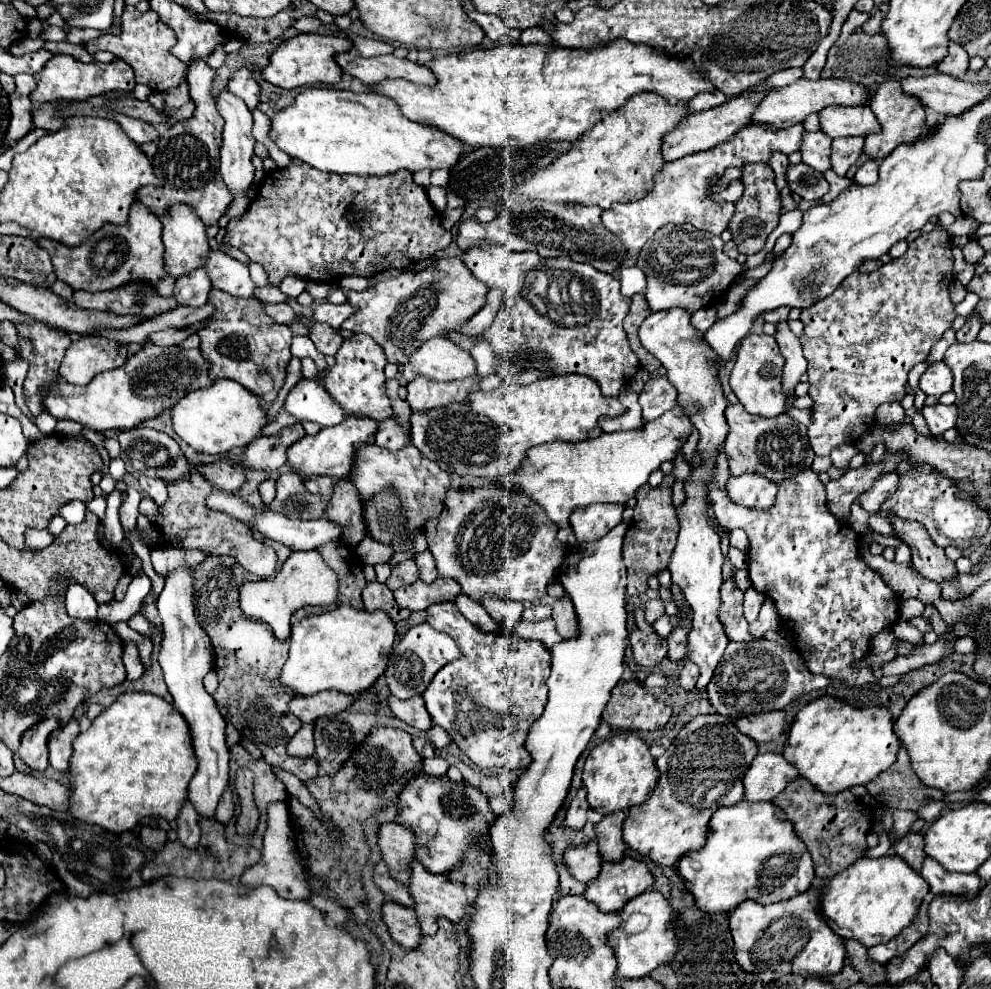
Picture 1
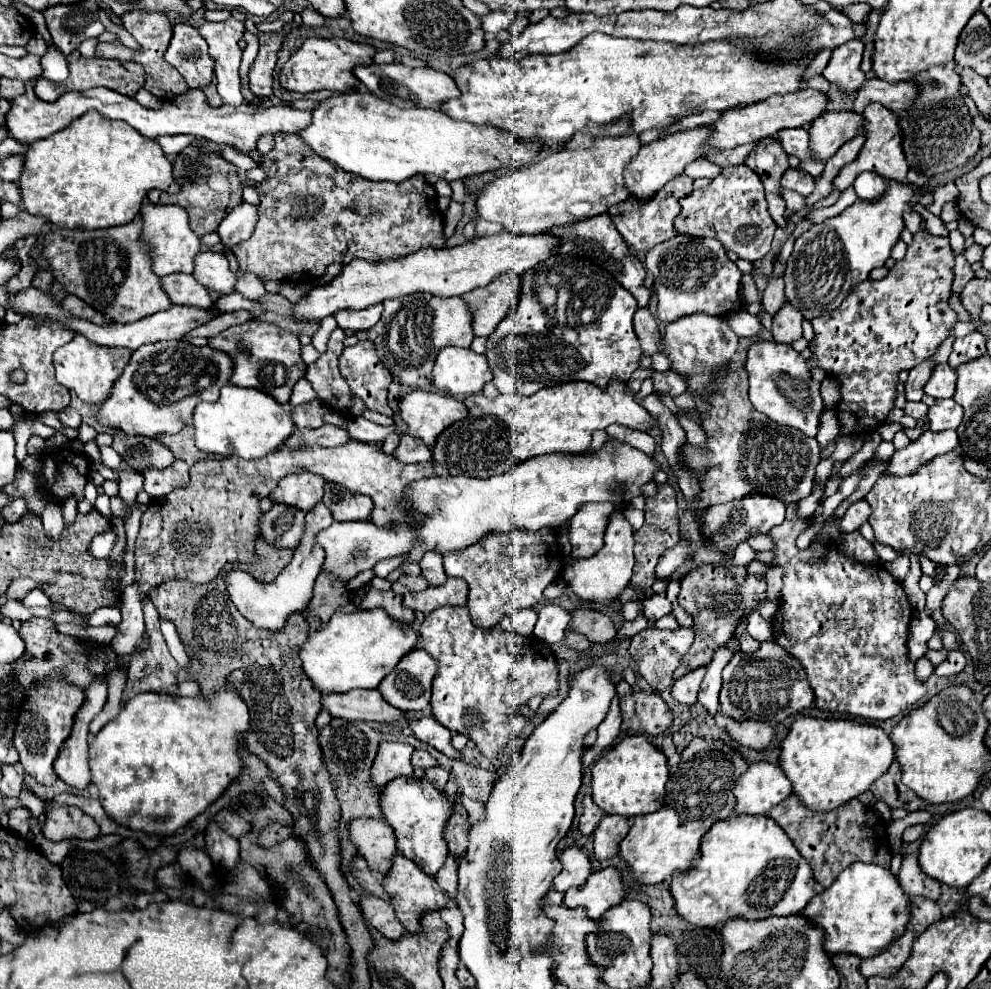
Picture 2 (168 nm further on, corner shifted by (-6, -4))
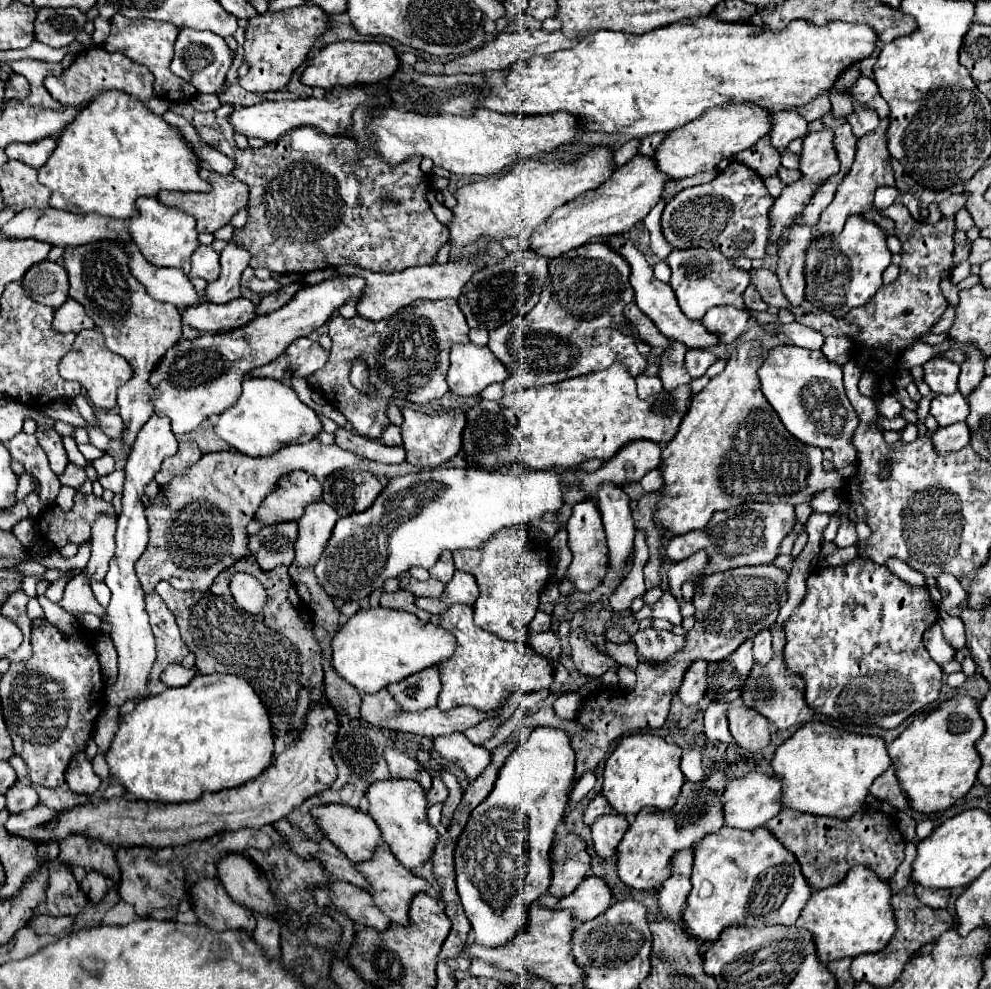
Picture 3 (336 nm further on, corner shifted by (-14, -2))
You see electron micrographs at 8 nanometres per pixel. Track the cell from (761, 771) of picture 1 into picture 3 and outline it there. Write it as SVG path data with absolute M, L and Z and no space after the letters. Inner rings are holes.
M748 773L740 779L732 779L726 785L726 791L720 799L722 813L724 813L724 825L738 827L738 829L748 829L748 831L764 827L782 809L780 789L782 789L782 783L778 783L778 779L768 777L764 773Z

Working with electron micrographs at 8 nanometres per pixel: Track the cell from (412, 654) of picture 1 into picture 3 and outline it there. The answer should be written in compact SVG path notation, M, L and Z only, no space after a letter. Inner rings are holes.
M436 667L420 671L418 675L412 675L410 679L404 679L402 683L394 683L388 687L390 695L406 711L422 711L434 707L440 689L440 675Z

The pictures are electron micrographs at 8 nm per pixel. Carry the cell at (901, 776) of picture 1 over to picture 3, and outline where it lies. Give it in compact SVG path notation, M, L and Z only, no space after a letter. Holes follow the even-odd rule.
M888 767L870 787L870 793L880 799L880 801L886 801L890 803L894 809L898 811L910 811L908 807L908 799L904 797L898 781L896 781L896 775L894 775L894 767Z

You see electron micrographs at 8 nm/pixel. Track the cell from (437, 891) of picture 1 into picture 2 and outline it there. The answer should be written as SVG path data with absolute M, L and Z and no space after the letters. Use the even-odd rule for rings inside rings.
M398 853L398 857L394 857L394 869L390 871L390 877L384 877L384 887L388 889L388 893L392 897L392 905L396 909L396 915L408 933L420 933L422 931L422 927L420 927L422 915L428 911L440 911L450 901L448 893L436 883L434 877L420 871L414 861L410 861L408 857L404 857L400 853Z

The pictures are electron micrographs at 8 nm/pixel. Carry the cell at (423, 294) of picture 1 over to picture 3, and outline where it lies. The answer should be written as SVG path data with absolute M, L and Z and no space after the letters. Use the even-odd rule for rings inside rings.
M418 299L412 305L398 311L394 317L384 321L370 321L360 315L352 319L344 319L342 315L334 315L330 319L330 339L332 351L328 363L306 377L308 385L322 389L324 397L352 423L352 427L370 439L378 439L376 425L360 423L360 393L350 383L350 369L356 359L364 361L370 371L370 385L376 389L374 401L390 401L404 399L414 405L430 403L432 399L440 399L446 391L446 371L448 371L448 353L454 343L468 341L468 323L462 315L458 303L454 299L440 301L424 301Z

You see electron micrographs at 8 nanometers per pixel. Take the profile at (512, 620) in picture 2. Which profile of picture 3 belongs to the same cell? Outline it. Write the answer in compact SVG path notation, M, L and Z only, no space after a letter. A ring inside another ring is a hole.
M538 611L536 617L532 619L528 631L530 631L530 635L534 635L534 633L540 633L540 631L548 631L550 627L552 627L552 617L546 615L546 613L542 613L542 611Z

